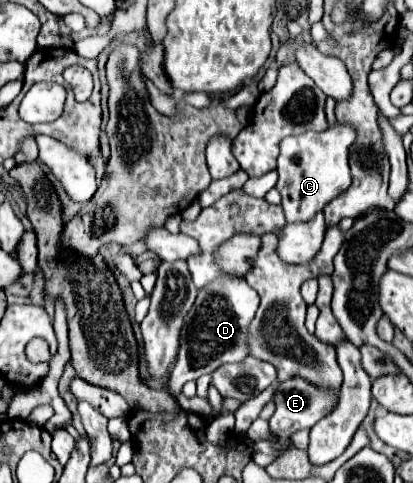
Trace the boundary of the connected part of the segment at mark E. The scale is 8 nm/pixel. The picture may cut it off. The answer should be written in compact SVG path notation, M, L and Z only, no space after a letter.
M291 378L291 380L279 382L279 384L275 386L273 402L275 402L275 414L269 418L269 430L271 430L271 434L277 436L279 440L289 440L295 432L315 426L315 424L317 424L323 416L327 416L327 414L333 410L333 406L335 406L335 398L331 396L329 390L315 388L315 386L307 384L307 382L301 380L301 378Z

